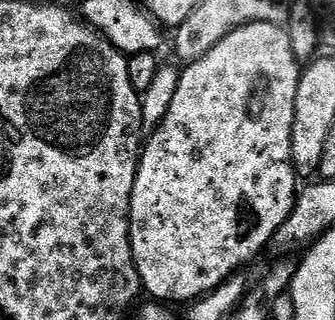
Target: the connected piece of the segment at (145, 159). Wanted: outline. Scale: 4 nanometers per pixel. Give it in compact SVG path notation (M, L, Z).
M252 22L247 26L235 28L235 32L231 32L227 36L223 36L223 40L219 40L219 44L215 44L215 48L211 48L211 52L207 52L207 56L200 58L198 62L190 62L181 70L181 79L179 80L179 88L175 88L175 100L171 100L171 108L167 108L167 116L163 116L163 120L157 125L156 130L148 135L147 141L144 143L141 156L137 164L137 175L135 176L135 184L133 185L133 195L131 196L131 208L129 209L129 239L131 240L131 248L133 249L133 259L137 265L137 271L141 277L141 284L146 295L150 294L150 299L156 300L161 304L170 304L169 302L185 302L184 304L192 304L199 298L210 294L212 290L224 284L228 278L240 268L245 266L264 246L268 247L273 241L275 232L279 232L279 228L283 224L283 220L287 220L287 216L291 216L294 204L297 203L297 195L299 193L299 175L293 168L293 157L291 156L291 128L295 124L295 92L297 85L301 79L302 67L299 65L297 58L291 52L291 40L288 33L280 25L273 22Z

